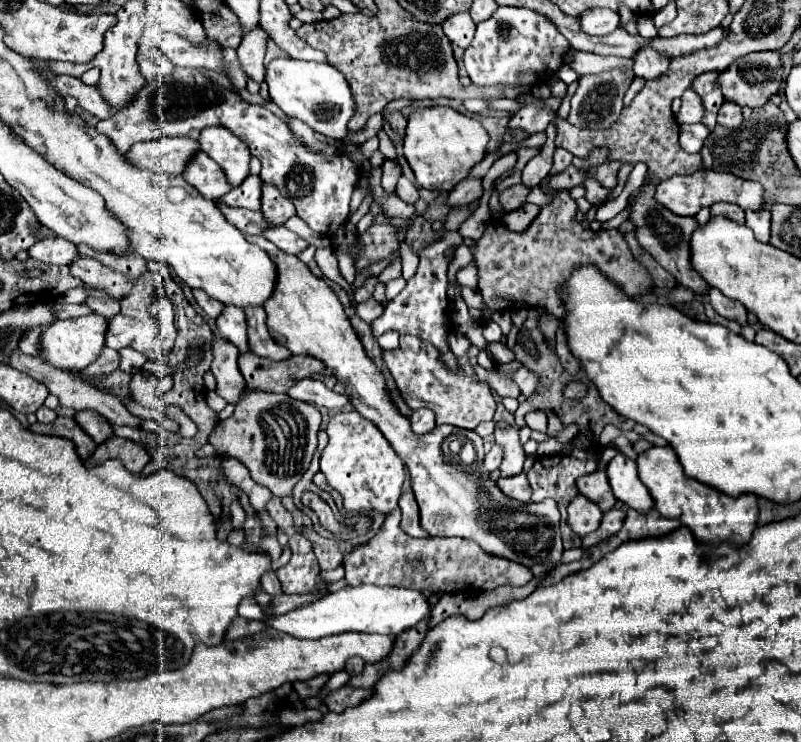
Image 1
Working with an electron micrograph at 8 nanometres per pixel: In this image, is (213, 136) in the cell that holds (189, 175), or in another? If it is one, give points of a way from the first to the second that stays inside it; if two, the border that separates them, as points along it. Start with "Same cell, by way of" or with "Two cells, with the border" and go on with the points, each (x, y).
Two cells, with the border (202, 151), (221, 166), (225, 171), (229, 184), (234, 187)

